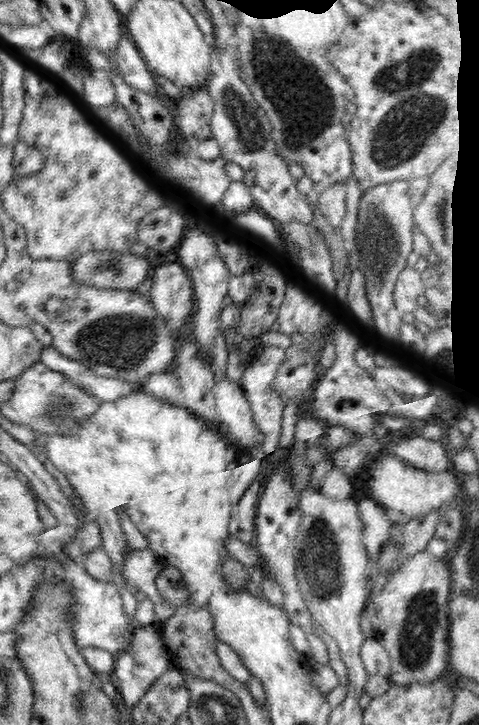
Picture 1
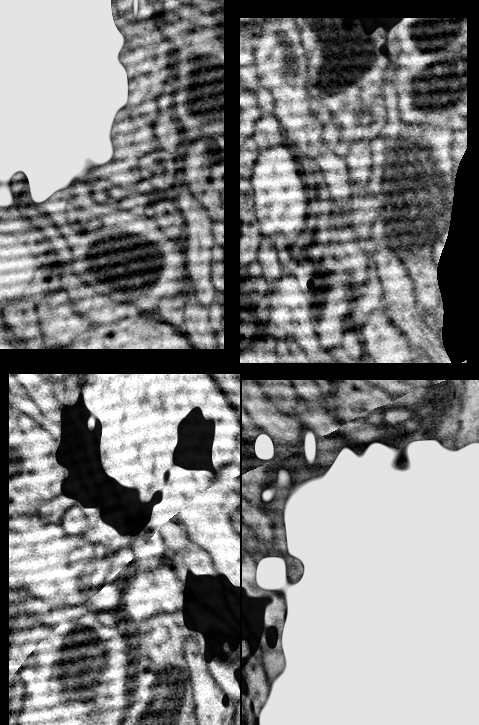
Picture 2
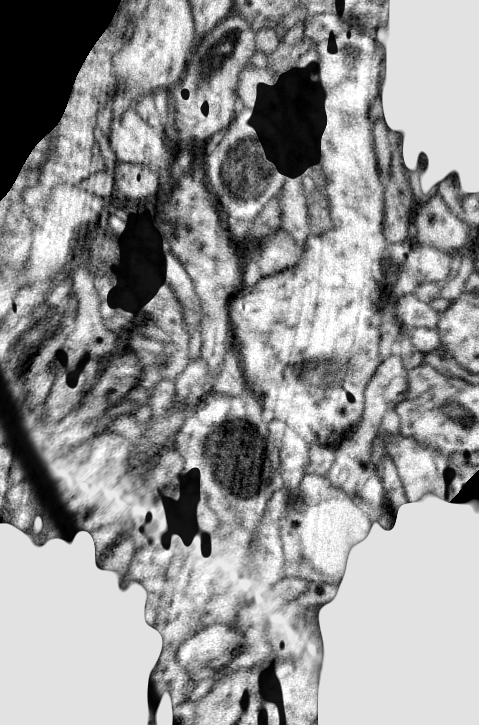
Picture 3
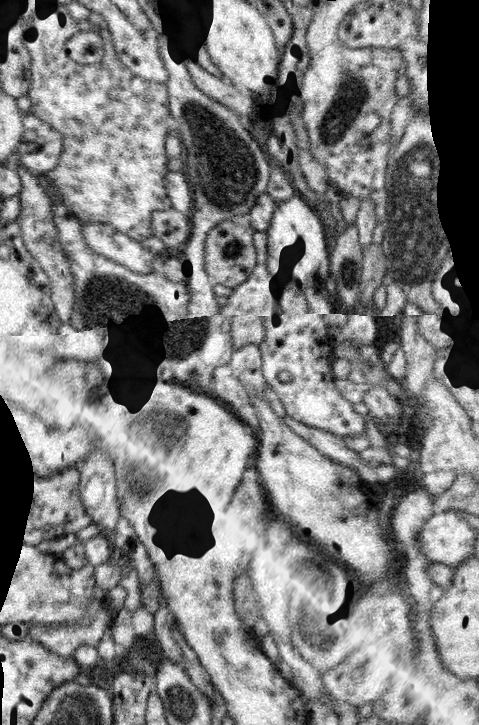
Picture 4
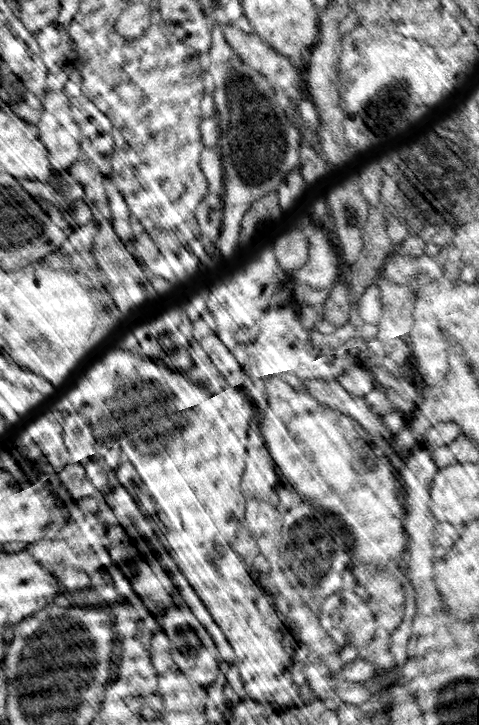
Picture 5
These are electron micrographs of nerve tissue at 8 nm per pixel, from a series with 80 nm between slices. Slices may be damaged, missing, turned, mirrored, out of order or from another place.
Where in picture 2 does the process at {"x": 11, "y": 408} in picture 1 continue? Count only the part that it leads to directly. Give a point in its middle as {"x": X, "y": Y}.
{"x": 60, "y": 325}

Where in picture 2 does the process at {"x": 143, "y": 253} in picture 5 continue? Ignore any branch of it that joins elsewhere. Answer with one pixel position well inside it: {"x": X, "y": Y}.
{"x": 131, "y": 200}

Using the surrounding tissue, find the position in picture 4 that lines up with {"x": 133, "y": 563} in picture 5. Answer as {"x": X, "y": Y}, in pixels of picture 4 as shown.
{"x": 130, "y": 632}

